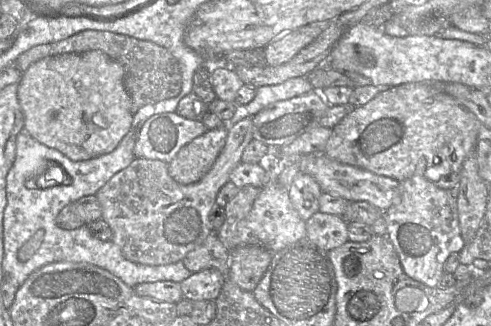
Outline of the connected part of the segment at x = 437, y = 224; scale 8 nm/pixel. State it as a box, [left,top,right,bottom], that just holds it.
[381,159,465,288]

